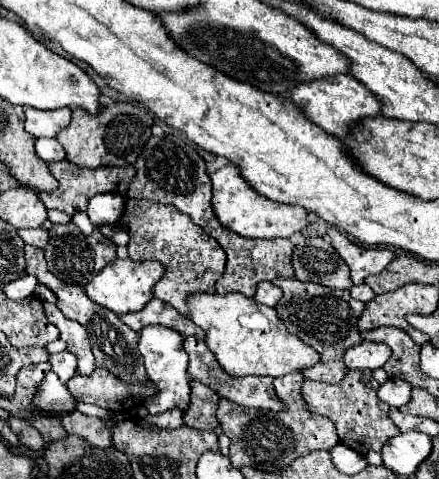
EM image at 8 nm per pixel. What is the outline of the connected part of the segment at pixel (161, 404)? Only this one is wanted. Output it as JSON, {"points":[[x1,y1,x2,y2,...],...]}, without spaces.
{"points":[[153,324,141,330,141,340,139,340,139,354,145,358,145,368,147,368,147,376,149,380,153,380,159,388,157,396,147,398,143,402,143,406,147,408,147,414,161,414,165,410,173,410,173,408,181,408,187,410,189,408,189,378,187,378,187,352,183,350,183,336,179,332,175,332,173,328,161,326,161,324]]}

